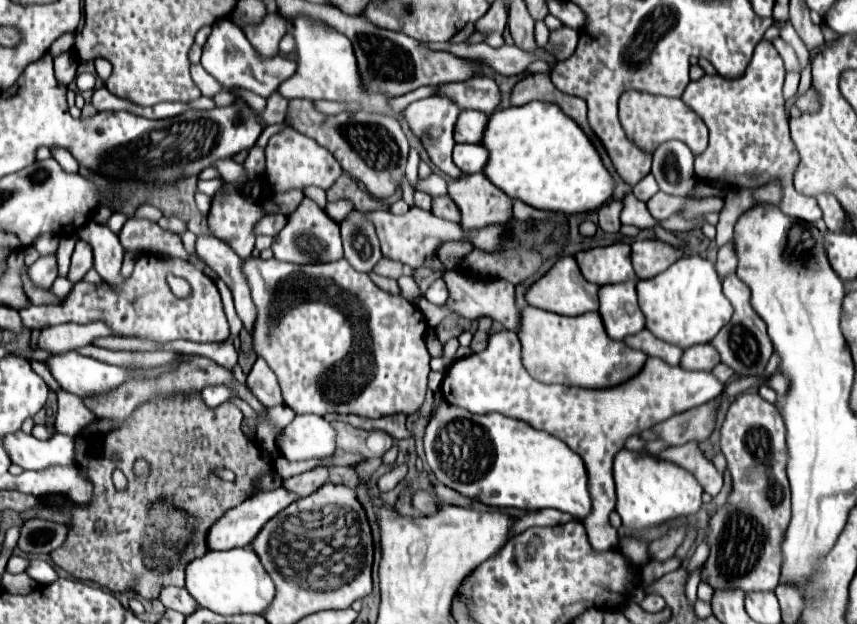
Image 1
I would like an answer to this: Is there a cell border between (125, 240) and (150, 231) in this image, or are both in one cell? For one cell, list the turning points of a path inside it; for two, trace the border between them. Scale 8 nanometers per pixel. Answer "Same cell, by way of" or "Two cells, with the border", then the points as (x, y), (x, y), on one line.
Same cell, by way of (150, 234)

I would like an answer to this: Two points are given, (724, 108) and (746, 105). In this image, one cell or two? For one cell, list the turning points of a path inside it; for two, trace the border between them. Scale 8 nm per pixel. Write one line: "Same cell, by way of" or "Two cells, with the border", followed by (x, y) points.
Same cell, by way of (733, 96)

